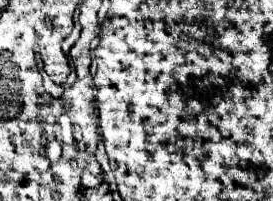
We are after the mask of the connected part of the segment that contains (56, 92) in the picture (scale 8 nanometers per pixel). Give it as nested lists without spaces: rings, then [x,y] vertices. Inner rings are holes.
[[[41,68],[41,75],[43,78],[43,86],[45,90],[53,97],[53,98],[60,98],[63,95],[64,87],[59,87],[56,85],[47,73]]]

